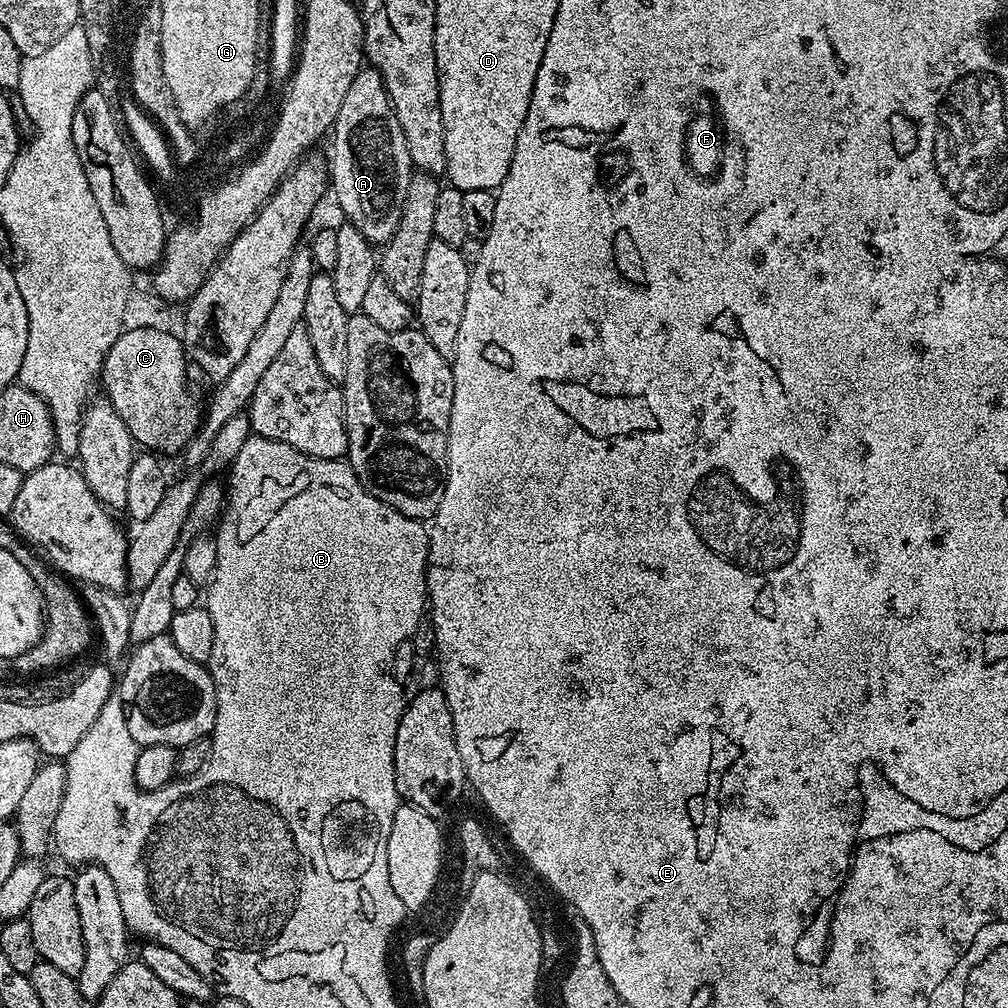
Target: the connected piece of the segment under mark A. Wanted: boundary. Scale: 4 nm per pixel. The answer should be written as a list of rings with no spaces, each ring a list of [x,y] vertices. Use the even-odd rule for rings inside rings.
[[[371,66],[361,67],[350,82],[338,118],[330,132],[330,188],[344,211],[343,219],[353,224],[374,246],[384,246],[399,228],[408,187],[414,175],[406,134],[398,126],[386,86]]]

